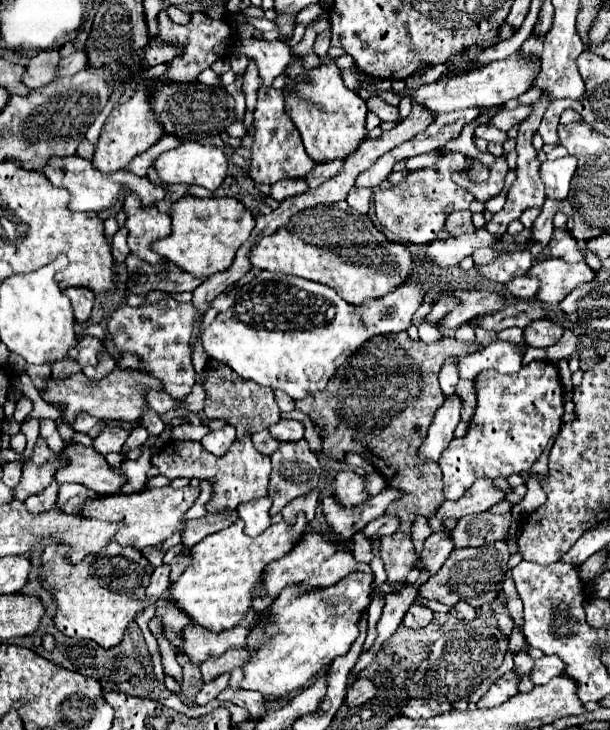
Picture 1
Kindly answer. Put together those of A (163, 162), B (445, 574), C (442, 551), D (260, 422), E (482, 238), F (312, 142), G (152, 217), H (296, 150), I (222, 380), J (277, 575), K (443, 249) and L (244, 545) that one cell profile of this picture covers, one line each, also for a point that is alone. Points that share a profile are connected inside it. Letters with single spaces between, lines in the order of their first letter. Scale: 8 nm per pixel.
A
B
C
D I
E K
F
G
H
J
L

